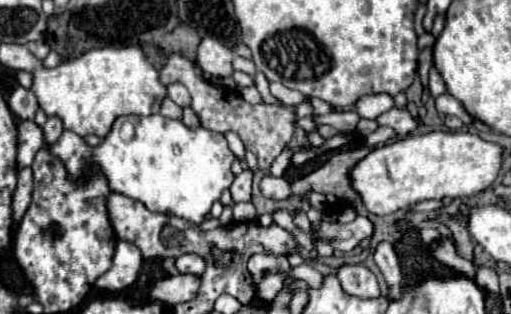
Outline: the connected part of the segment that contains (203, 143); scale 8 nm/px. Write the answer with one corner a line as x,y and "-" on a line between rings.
162,114
116,118
112,132
98,148
88,148
78,134
64,130
50,150
74,176
80,174
80,168
88,158
92,158
96,164
100,162
112,192
120,192
142,202
150,212
178,216
190,224
200,224
210,212
212,204
220,200
222,192
228,190
234,180
230,166
236,156
228,148
224,134
206,130
202,126
192,130
184,122
164,118

